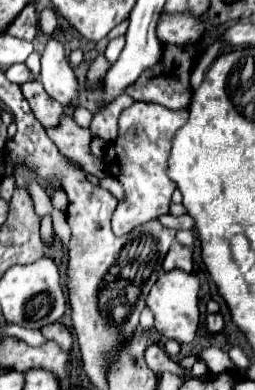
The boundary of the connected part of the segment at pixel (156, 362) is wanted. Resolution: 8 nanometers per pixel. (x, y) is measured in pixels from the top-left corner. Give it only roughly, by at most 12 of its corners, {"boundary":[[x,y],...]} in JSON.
{"boundary":[[157,344],[147,346],[145,362],[155,374],[169,372],[173,360]]}

